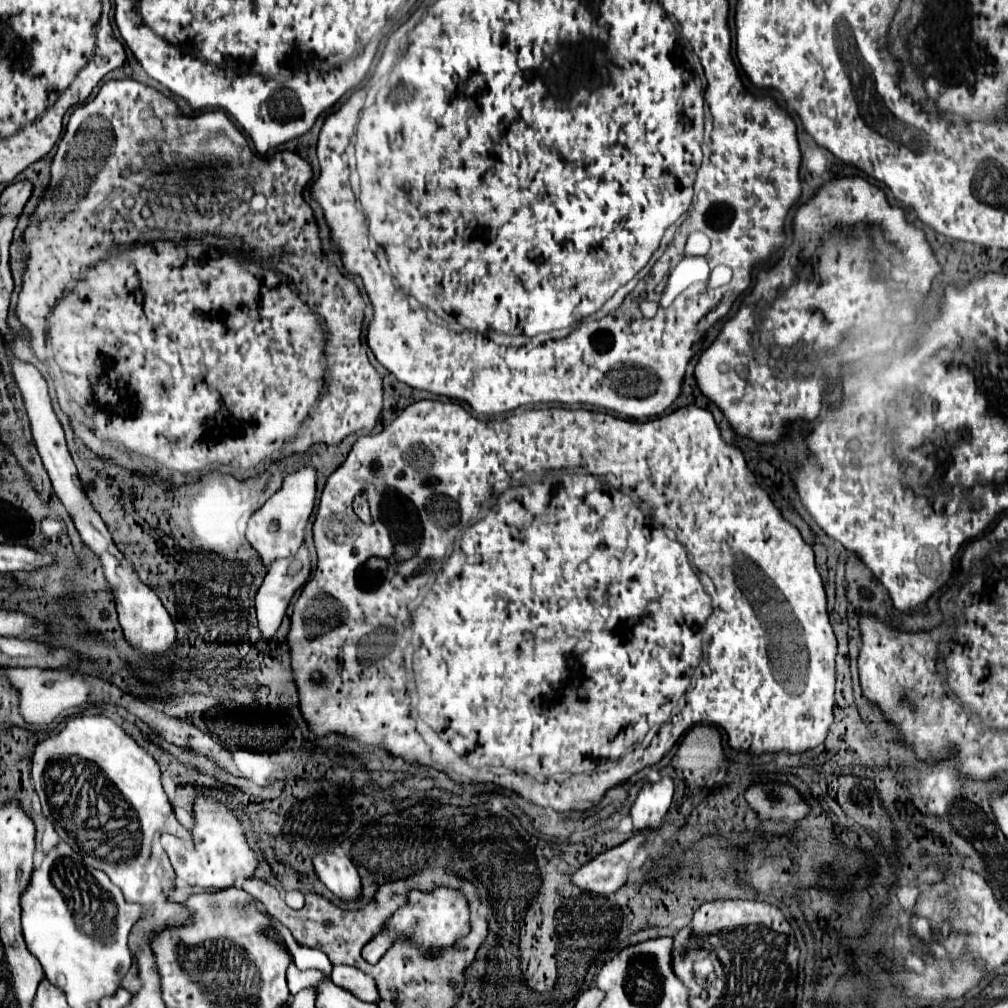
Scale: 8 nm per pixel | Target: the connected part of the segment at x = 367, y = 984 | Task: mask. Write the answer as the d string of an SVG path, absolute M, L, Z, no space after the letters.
M334 966L332 970L332 980L350 990L354 996L366 1000L366 1002L378 1002L378 990L376 990L376 982L360 972L358 968L352 968L352 966Z

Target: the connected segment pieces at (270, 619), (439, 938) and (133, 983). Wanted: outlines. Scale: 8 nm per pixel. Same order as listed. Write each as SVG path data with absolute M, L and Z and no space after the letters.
M302 544L298 548L298 552L292 556L292 558L280 558L276 562L272 562L272 566L268 568L268 574L256 594L256 614L258 614L258 624L260 624L260 630L262 630L262 636L268 640L274 636L274 632L278 630L284 614L286 614L286 608L294 596L294 592L306 584L306 580L310 578L310 572L312 572L312 562L310 562L310 552L306 548L306 544Z
M438 886L432 892L422 892L422 890L410 890L406 904L400 906L388 920L386 926L380 934L374 936L374 940L370 940L364 950L362 956L366 962L376 964L384 952L400 938L410 942L412 946L416 946L420 952L424 954L432 954L438 956L444 950L450 950L458 944L460 938L464 938L466 934L470 934L470 908L466 902L466 896L460 890L452 890L448 886Z
M136 960L132 962L132 968L128 970L126 978L122 978L122 984L120 984L120 986L126 988L130 994L136 994L138 988L142 988L142 982L140 982L140 978L138 978L138 962L136 962Z

